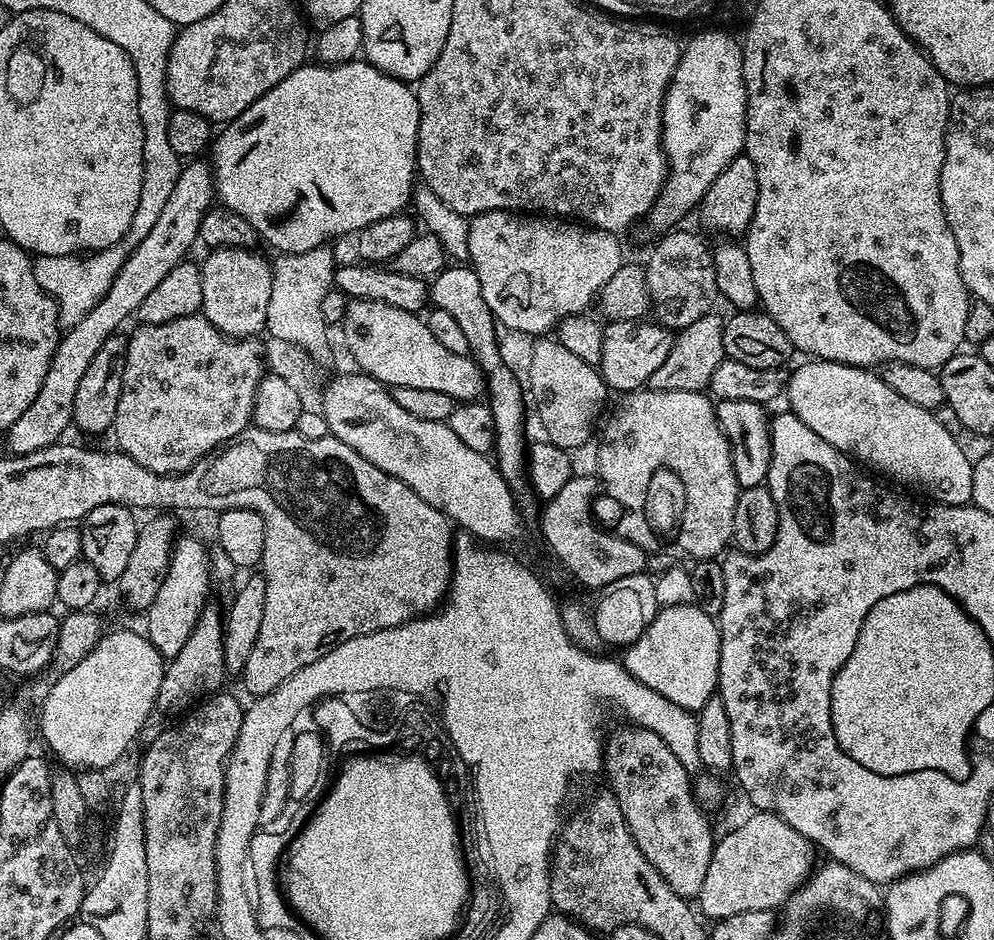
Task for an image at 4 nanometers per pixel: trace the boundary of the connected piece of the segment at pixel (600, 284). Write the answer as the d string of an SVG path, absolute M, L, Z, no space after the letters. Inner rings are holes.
M483 212L477 216L471 217L468 221L468 237L470 238L470 267L473 272L478 274L478 282L482 286L482 298L486 298L486 306L490 306L493 316L501 325L513 328L516 332L525 332L531 338L540 338L557 327L560 321L568 316L579 316L587 313L588 307L593 307L594 301L599 297L601 290L614 278L614 274L625 263L626 256L620 249L621 237L614 232L604 232L600 228L591 226L581 226L576 222L565 222L560 218L545 218L540 214L521 214L518 212Z

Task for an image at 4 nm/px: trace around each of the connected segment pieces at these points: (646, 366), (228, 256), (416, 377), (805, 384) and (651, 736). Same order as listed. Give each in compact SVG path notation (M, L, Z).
M613 320L604 324L602 358L598 369L601 378L613 393L631 394L641 391L647 385L650 374L654 374L654 370L666 362L676 341L673 329L666 328L659 322L648 323Z
M217 248L200 264L202 315L229 338L256 338L267 326L272 264L258 253L251 248Z
M352 300L344 315L342 331L352 360L360 367L357 369L365 376L373 376L389 389L414 386L414 390L439 390L442 394L450 394L450 398L457 402L475 400L485 391L486 376L475 359L471 355L463 356L446 350L446 346L440 345L438 338L430 334L427 323L415 312L407 312L381 300Z
M812 358L804 363L808 364L791 369L786 385L787 407L818 438L826 438L830 446L873 473L881 472L900 484L921 488L935 503L971 501L973 461L968 460L960 440L938 422L934 412L906 402L902 394L894 394L875 371L833 360Z
M627 727L618 729L612 737L609 735L604 745L602 768L605 773L608 771L607 787L622 810L622 818L626 818L626 826L630 826L634 842L638 842L638 850L646 854L650 866L664 876L674 894L699 897L714 847L709 813L696 799L693 777L688 777L689 769L678 762L674 750L654 730Z

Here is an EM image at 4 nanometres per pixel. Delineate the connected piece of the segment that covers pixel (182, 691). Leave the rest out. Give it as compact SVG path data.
M205 607L201 613L193 632L191 632L188 640L184 642L182 650L178 654L169 659L162 682L159 684L158 698L156 699L156 708L169 716L189 711L194 705L197 705L202 699L215 695L223 687L223 680L226 680L227 672L225 670L225 652L224 652L224 630L223 615L212 608Z

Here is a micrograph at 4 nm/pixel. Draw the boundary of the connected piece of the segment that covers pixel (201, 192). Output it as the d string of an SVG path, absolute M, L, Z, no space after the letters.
M196 158L185 163L178 174L178 182L174 190L170 193L170 199L166 201L166 207L162 209L158 222L138 242L138 246L128 253L126 262L122 270L114 278L110 290L78 322L73 328L67 329L61 335L59 344L56 345L56 353L52 355L52 365L44 379L44 385L38 390L38 398L26 406L26 414L18 418L6 433L11 451L17 456L24 456L34 450L42 450L46 446L57 443L60 436L72 424L72 411L74 410L74 393L78 390L78 382L82 382L82 374L90 366L94 354L117 331L116 328L127 316L131 317L142 306L142 298L174 270L185 259L184 256L192 248L192 243L197 243L200 235L200 223L202 218L208 213L209 208L214 204L214 193L216 191L216 181L211 163L203 159Z

